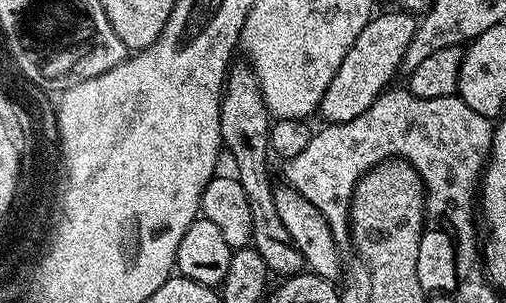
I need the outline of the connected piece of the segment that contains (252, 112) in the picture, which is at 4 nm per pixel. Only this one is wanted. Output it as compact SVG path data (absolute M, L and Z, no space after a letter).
M232 64L225 82L223 102L219 105L219 122L223 149L231 152L231 157L235 160L234 172L245 191L245 199L249 199L249 211L253 219L253 248L259 252L261 259L265 259L268 270L272 274L280 273L280 278L286 279L304 272L301 251L297 251L297 247L289 239L289 230L281 224L281 219L277 216L275 190L273 181L270 181L271 173L267 170L273 118L265 107L259 80L250 65Z

